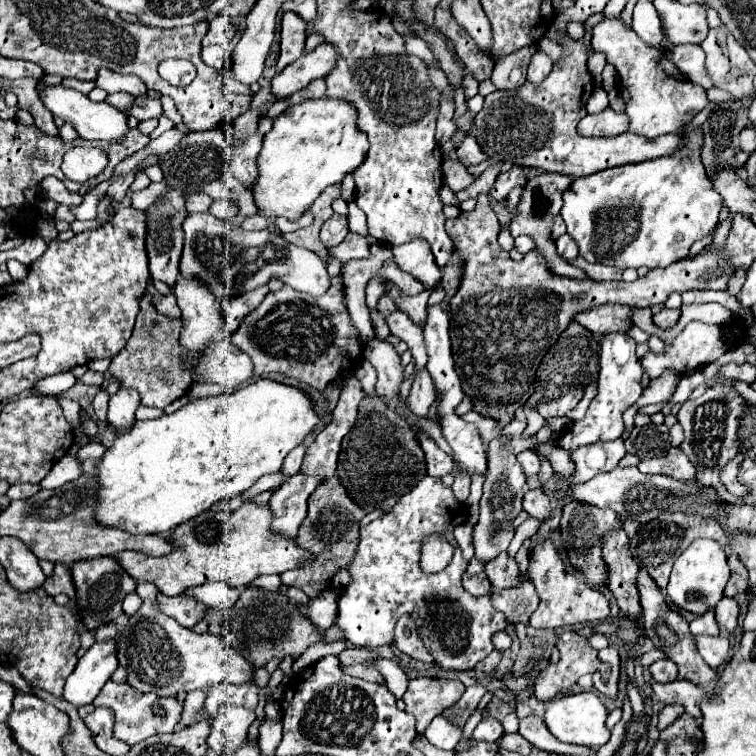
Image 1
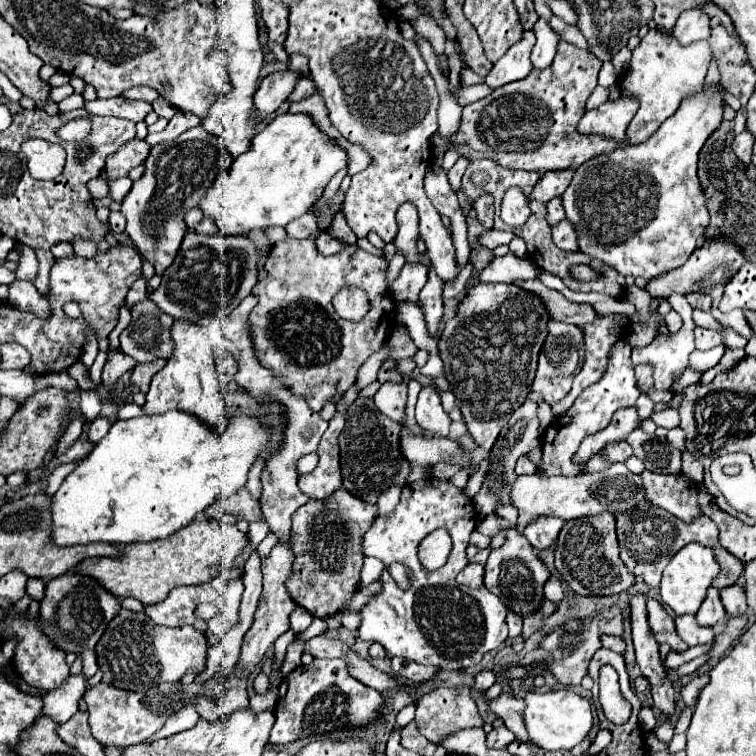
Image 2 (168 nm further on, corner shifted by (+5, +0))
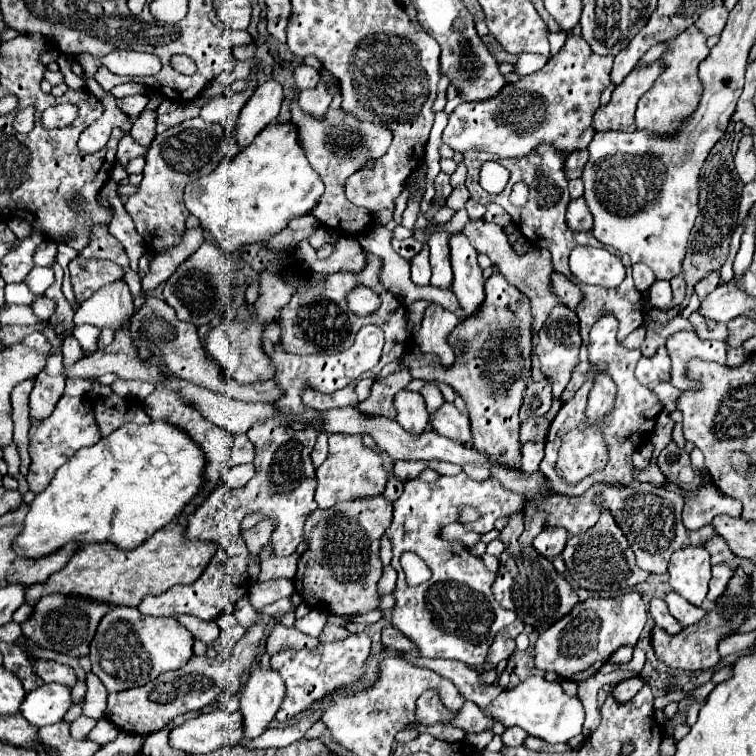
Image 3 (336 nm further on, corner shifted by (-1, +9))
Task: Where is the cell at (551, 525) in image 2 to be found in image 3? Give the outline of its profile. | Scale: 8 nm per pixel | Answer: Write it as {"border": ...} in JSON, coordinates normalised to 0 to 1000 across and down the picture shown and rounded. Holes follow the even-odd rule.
{"border":[[[720,700],[704,718],[704,724],[722,739],[730,739],[746,729],[749,721],[749,705],[743,700]]]}

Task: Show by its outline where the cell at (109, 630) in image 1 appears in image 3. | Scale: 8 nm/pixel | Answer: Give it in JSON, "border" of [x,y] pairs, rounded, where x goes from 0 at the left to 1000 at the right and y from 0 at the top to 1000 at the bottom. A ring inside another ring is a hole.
{"border":[[[116,890],[114,906],[116,906],[116,914],[114,914],[114,925],[111,925],[111,933],[108,933],[108,946],[122,948],[122,951],[130,954],[130,951],[138,948],[143,917],[140,917],[138,906],[132,903],[132,898],[124,890]]]}

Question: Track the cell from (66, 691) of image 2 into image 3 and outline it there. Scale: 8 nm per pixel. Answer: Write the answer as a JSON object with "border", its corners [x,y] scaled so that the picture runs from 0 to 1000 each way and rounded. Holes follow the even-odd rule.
{"border":[[[66,903],[34,917],[26,946],[45,962],[61,962],[82,954],[93,933],[93,911],[77,903]]]}

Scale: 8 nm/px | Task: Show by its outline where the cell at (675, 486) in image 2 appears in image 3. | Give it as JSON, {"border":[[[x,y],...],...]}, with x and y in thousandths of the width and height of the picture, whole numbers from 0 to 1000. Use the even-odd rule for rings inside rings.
{"border":[[[934,642],[913,652],[918,652],[918,657],[907,657],[907,668],[902,676],[905,697],[913,702],[937,694],[947,681],[981,681],[981,665],[971,657],[958,655],[947,642]]]}

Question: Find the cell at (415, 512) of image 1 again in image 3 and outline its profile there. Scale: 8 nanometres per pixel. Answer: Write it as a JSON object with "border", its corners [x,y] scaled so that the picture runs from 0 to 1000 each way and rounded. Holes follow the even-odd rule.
{"border":[[[616,626],[593,631],[585,628],[577,639],[561,639],[558,634],[545,634],[534,642],[534,652],[521,665],[521,689],[511,702],[519,710],[521,739],[519,750],[526,755],[524,771],[524,800],[519,806],[519,827],[542,843],[558,866],[603,872],[624,882],[643,877],[646,856],[651,853],[656,837],[669,827],[683,821],[683,811],[661,803],[651,787],[651,771],[656,758],[648,758],[638,739],[622,731],[608,718],[595,718],[582,713],[582,700],[606,687],[606,671],[622,668],[638,679],[638,689],[627,694],[614,694],[622,702],[648,702],[659,684],[683,679],[693,668],[693,657],[669,647],[656,631],[640,636],[622,634]],[[545,729],[569,750],[571,763],[550,776],[537,771],[529,734]]]}

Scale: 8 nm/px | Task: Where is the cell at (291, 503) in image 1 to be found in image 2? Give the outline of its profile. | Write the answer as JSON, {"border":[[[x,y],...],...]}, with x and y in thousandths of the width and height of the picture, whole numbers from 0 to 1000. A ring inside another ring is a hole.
{"border":[[[384,712],[381,714],[370,714],[360,722],[357,733],[347,738],[347,759],[349,759],[349,767],[347,767],[347,786],[344,786],[344,796],[341,796],[341,807],[336,812],[336,825],[333,831],[325,836],[323,847],[320,847],[320,862],[317,862],[317,881],[312,884],[310,894],[312,897],[328,897],[331,892],[339,889],[339,884],[344,881],[352,860],[362,852],[362,847],[376,839],[381,831],[384,831],[384,823],[381,823],[381,815],[384,810],[389,807],[389,794],[384,791],[381,780],[378,780],[378,767],[386,757],[386,743],[389,743],[389,733],[386,733],[386,717]]]}

